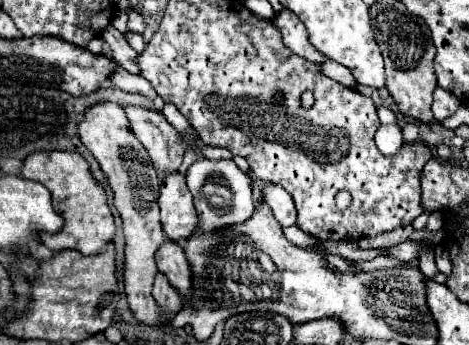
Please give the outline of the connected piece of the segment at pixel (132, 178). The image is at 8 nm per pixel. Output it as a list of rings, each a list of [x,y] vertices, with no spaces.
[[[101,102],[95,106],[89,106],[83,114],[83,120],[79,122],[79,136],[81,142],[87,146],[87,150],[97,158],[103,172],[109,178],[109,184],[113,188],[113,204],[123,220],[125,230],[125,294],[129,296],[129,308],[135,312],[135,318],[143,324],[157,326],[159,322],[159,308],[155,306],[155,300],[151,296],[153,280],[157,274],[155,264],[155,252],[165,242],[163,226],[159,220],[159,178],[157,170],[147,156],[147,150],[143,144],[135,138],[131,124],[119,104],[113,102]]]

